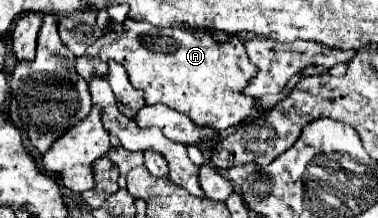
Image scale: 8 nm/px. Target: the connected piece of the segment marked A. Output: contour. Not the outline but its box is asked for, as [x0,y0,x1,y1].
[74,18,258,132]

